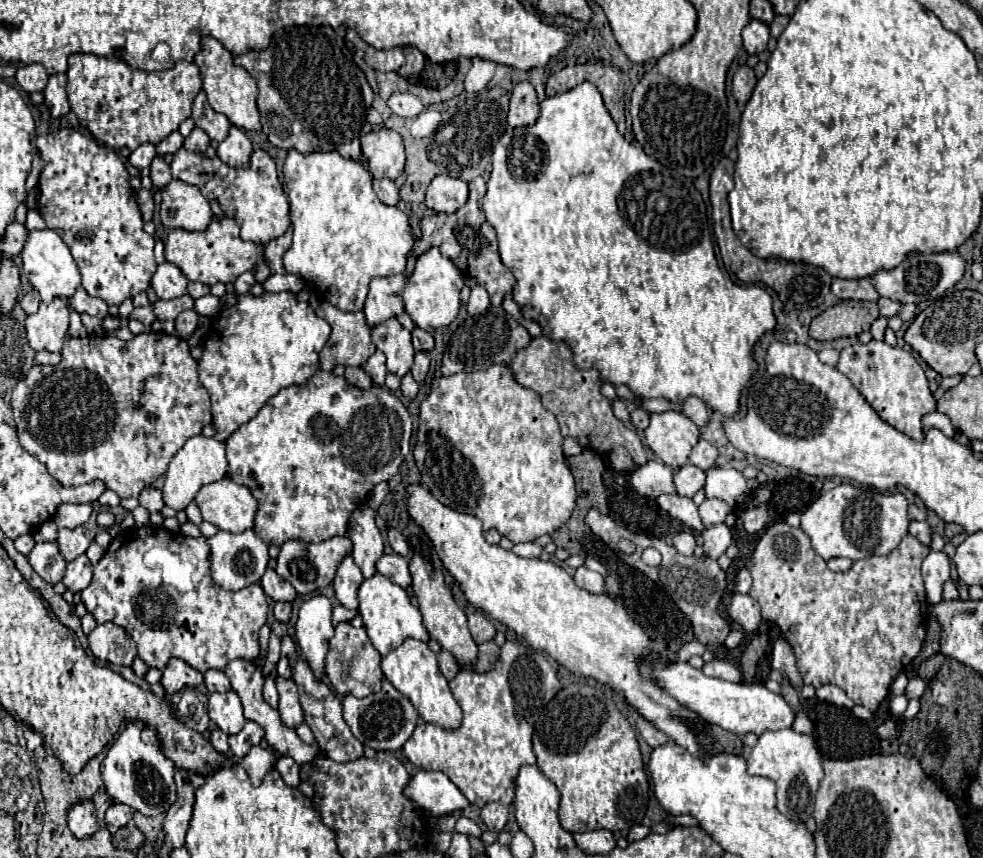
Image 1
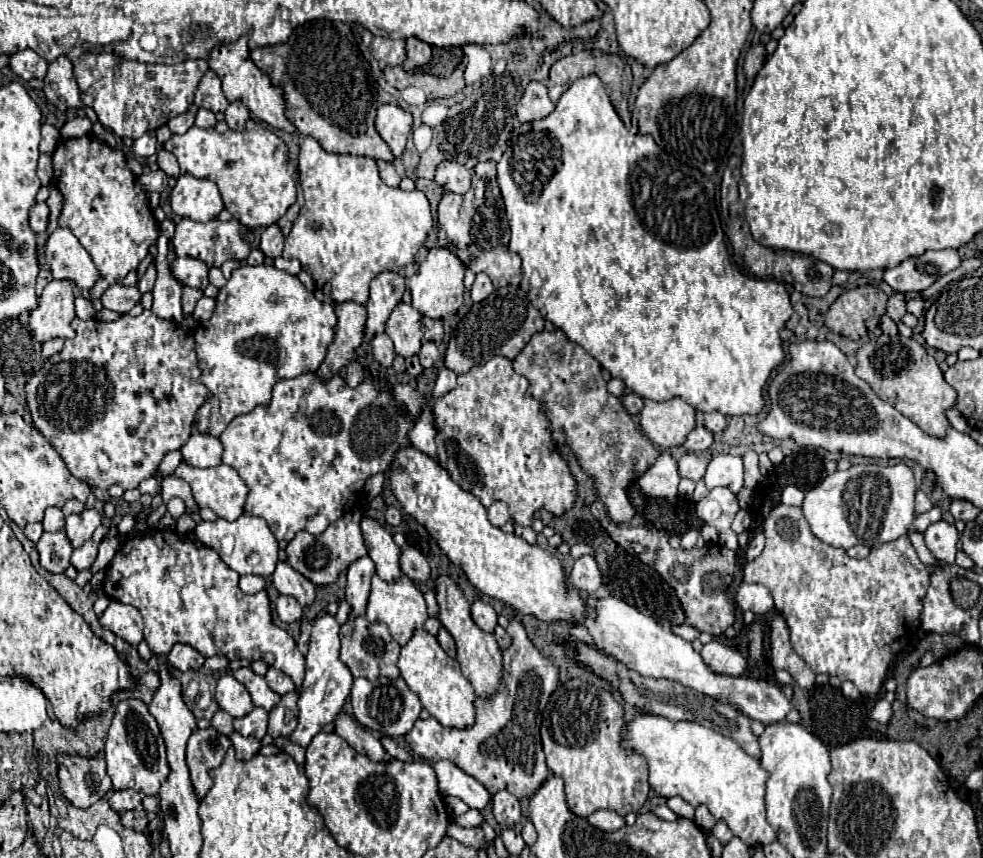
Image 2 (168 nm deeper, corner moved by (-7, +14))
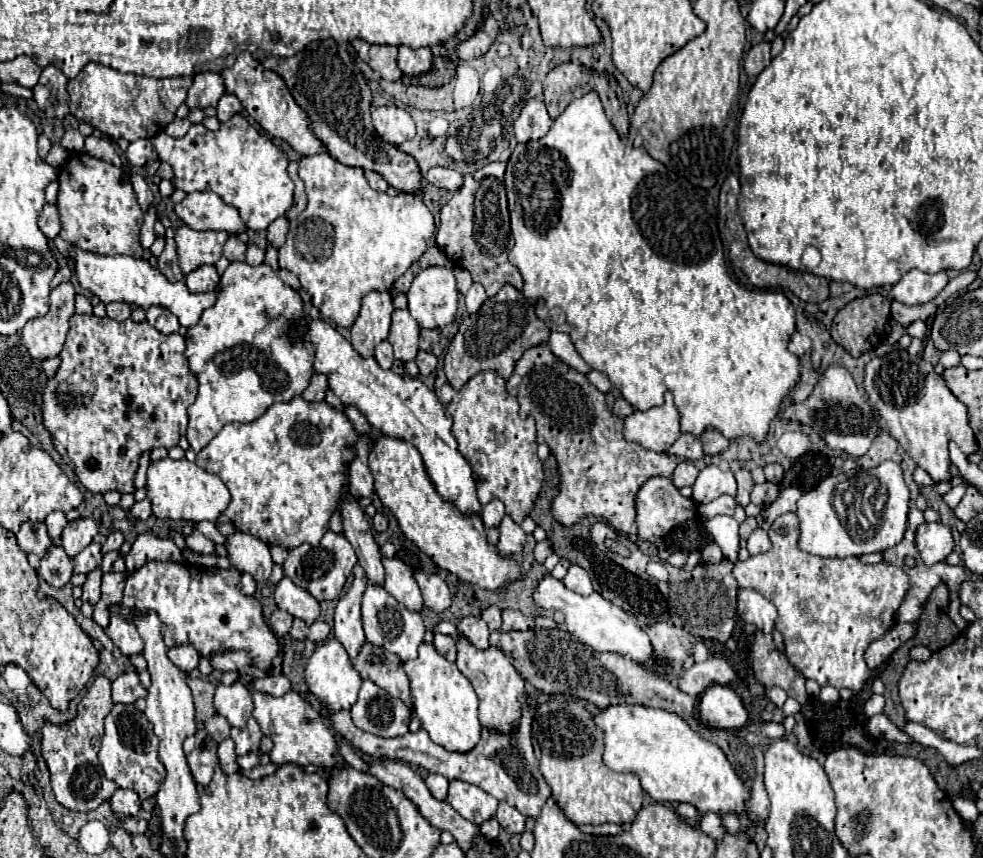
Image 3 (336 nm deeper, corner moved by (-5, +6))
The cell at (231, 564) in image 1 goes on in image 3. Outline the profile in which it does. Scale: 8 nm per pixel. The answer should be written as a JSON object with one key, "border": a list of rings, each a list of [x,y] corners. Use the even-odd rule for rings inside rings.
{"border":[[[234,532],[226,538],[226,552],[230,564],[242,574],[252,574],[257,582],[267,581],[272,572],[270,546],[258,536]],[[246,540],[246,542],[244,542]]]}

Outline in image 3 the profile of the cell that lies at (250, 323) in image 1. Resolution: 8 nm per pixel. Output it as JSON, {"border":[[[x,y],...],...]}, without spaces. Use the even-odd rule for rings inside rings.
{"border":[[[232,262],[232,264],[224,270],[224,274],[222,274],[222,278],[220,278],[220,288],[222,288],[222,290],[220,290],[220,294],[218,294],[216,304],[214,304],[212,308],[208,308],[208,310],[202,314],[200,322],[198,322],[196,326],[188,328],[188,334],[186,334],[186,352],[184,352],[184,354],[186,354],[186,358],[188,358],[190,370],[196,374],[198,384],[200,384],[200,390],[198,390],[198,396],[196,396],[194,404],[188,408],[190,422],[188,422],[186,438],[188,438],[188,442],[190,442],[190,446],[192,446],[194,452],[200,452],[200,450],[224,428],[224,424],[232,424],[232,422],[254,422],[254,420],[258,420],[274,402],[288,402],[288,400],[292,400],[296,394],[302,394],[302,392],[306,390],[306,386],[308,386],[312,374],[314,374],[314,344],[312,344],[310,340],[304,340],[304,338],[292,340],[292,336],[290,336],[292,332],[302,332],[302,334],[306,334],[306,330],[308,330],[308,326],[306,326],[306,322],[304,322],[304,318],[306,318],[308,314],[306,314],[306,310],[304,310],[302,298],[300,298],[300,294],[294,292],[288,284],[284,284],[282,278],[280,278],[270,266],[262,264],[262,266],[258,266],[258,268],[252,268],[252,266],[248,266],[246,262]]]}

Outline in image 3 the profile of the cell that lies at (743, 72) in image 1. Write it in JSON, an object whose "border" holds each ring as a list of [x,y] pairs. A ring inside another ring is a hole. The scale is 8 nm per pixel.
{"border":[[[760,42],[758,46],[752,46],[750,52],[744,58],[744,72],[748,76],[758,76],[768,64],[770,64],[770,44]]]}

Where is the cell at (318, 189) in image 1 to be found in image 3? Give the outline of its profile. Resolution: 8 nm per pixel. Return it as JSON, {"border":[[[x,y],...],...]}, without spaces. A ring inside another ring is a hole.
{"border":[[[328,152],[304,156],[300,160],[300,178],[306,186],[308,206],[296,220],[290,222],[288,240],[278,250],[278,262],[280,268],[286,268],[300,278],[302,288],[312,296],[312,304],[322,316],[332,320],[336,326],[350,328],[358,318],[362,298],[370,290],[390,290],[396,278],[400,278],[412,262],[424,254],[436,232],[434,218],[422,202],[422,196],[398,194],[392,198],[386,192],[376,192],[370,188],[362,168],[342,166]]]}

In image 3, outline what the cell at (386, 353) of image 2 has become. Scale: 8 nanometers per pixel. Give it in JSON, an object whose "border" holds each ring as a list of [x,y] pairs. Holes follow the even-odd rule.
{"border":[[[384,340],[384,342],[380,342],[380,344],[376,346],[376,354],[374,354],[374,358],[376,358],[376,362],[378,362],[384,370],[392,368],[394,354],[392,354],[392,346],[390,346],[388,340]]]}

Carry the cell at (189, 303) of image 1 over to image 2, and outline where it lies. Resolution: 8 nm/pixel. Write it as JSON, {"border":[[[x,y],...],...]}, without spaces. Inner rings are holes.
{"border":[[[158,226],[158,254],[156,254],[156,270],[158,270],[158,278],[154,284],[154,304],[152,304],[152,312],[162,318],[162,320],[172,320],[172,322],[182,322],[184,314],[182,314],[182,304],[180,304],[180,296],[182,296],[182,288],[178,284],[178,280],[174,280],[174,276],[170,274],[168,268],[168,238],[162,234],[160,226]]]}

